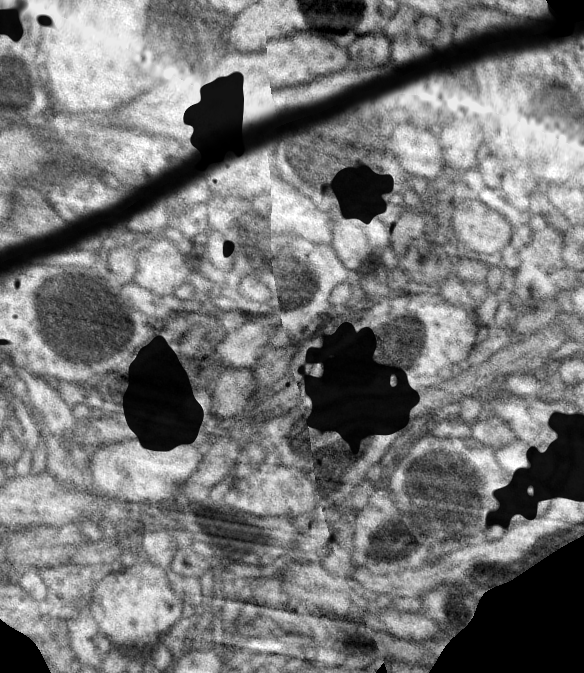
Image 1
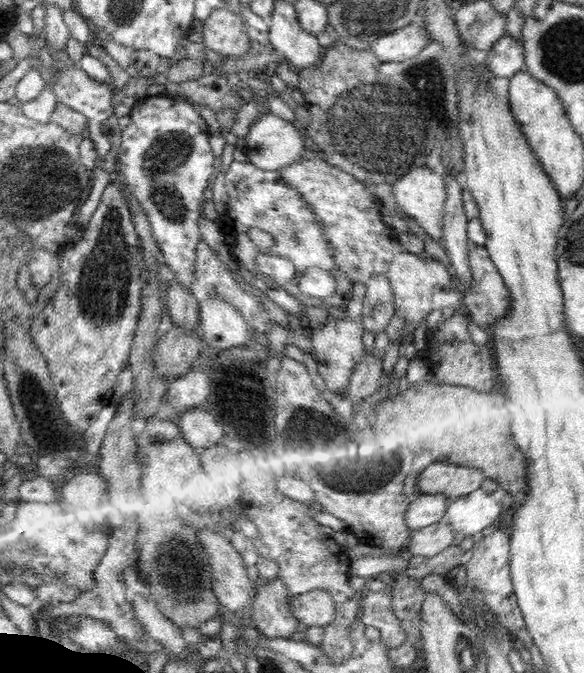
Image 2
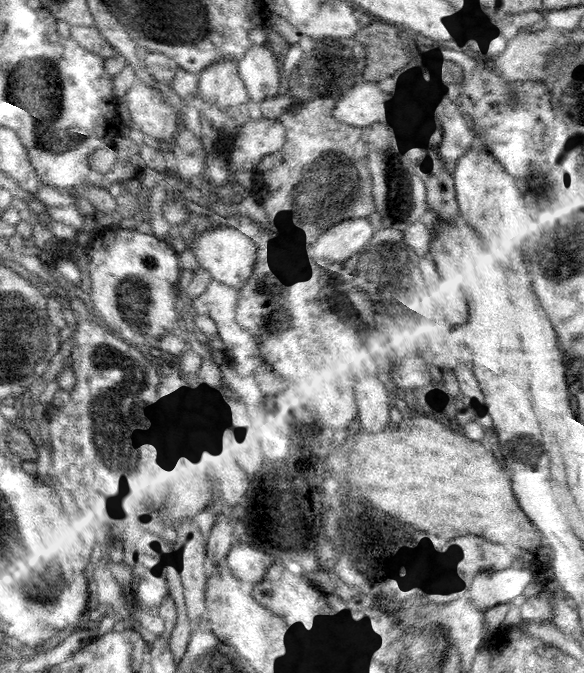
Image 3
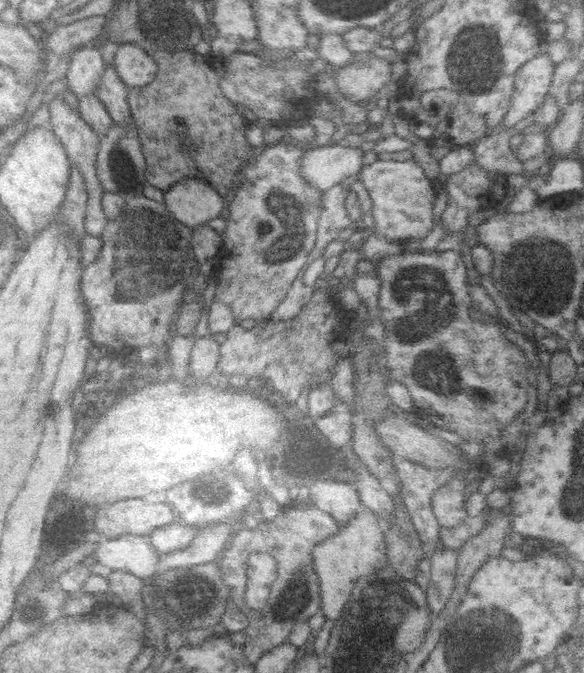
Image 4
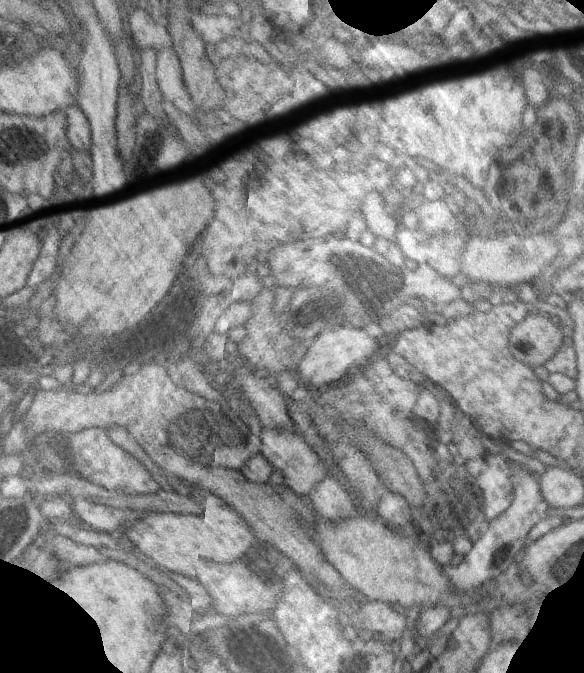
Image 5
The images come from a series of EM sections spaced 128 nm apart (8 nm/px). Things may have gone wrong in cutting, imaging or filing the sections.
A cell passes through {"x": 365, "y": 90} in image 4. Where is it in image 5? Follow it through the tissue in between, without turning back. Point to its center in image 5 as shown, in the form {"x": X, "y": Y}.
{"x": 537, "y": 339}

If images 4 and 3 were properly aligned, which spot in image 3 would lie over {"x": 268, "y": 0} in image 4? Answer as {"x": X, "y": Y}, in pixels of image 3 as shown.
{"x": 229, "y": 39}

